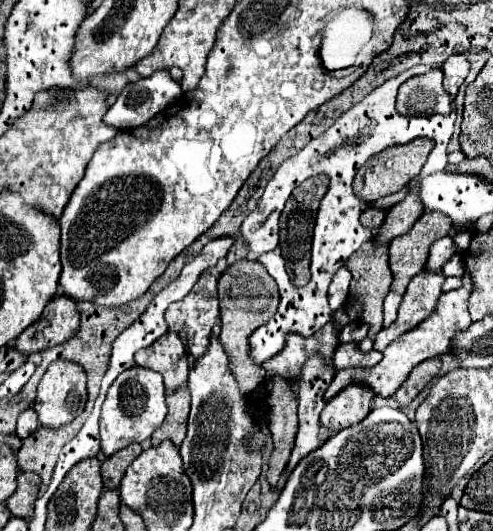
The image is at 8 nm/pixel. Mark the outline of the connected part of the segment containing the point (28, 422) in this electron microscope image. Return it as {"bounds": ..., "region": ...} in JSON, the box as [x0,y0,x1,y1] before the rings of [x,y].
{"bounds":[16,407,38,437],"region":[[[26,407],[20,417],[18,417],[18,427],[16,427],[16,435],[18,437],[28,437],[30,433],[34,433],[38,429],[38,415],[32,407]]]}

